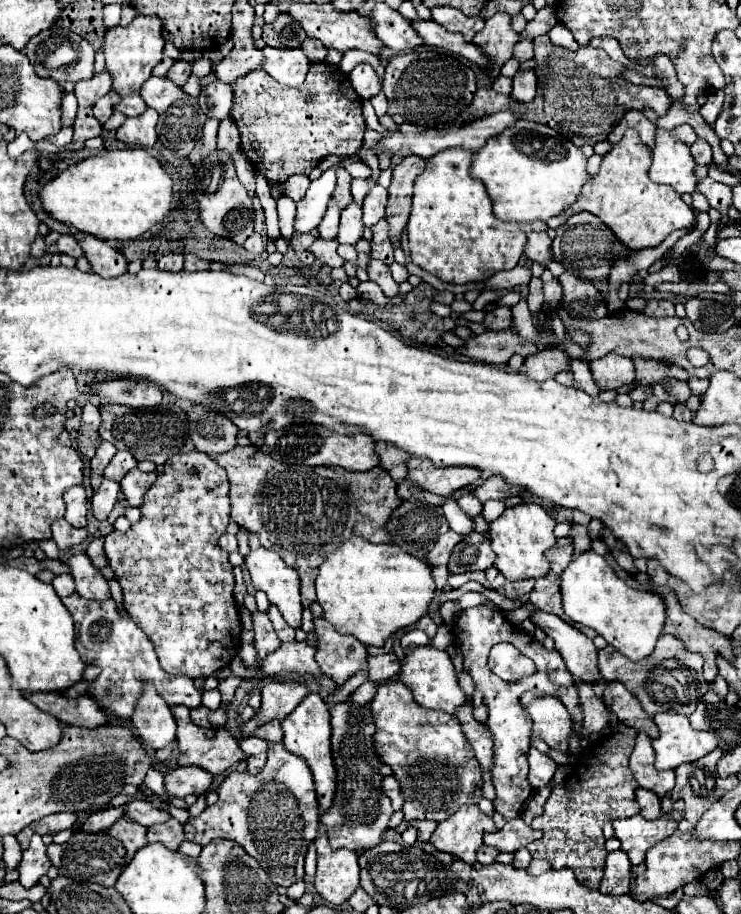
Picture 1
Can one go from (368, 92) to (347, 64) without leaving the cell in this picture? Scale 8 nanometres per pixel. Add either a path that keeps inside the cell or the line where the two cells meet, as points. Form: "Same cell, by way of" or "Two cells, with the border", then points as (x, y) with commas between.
Two cells, with the border (348, 75), (357, 65), (370, 63), (381, 80)

